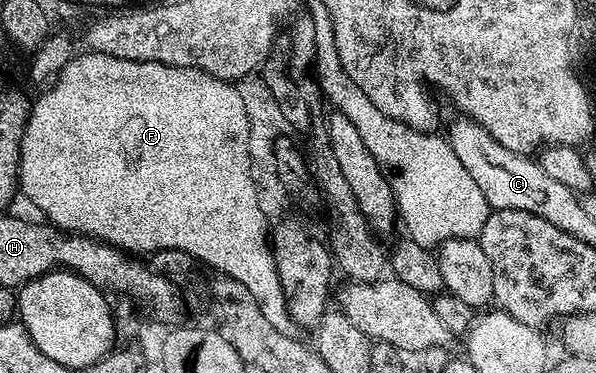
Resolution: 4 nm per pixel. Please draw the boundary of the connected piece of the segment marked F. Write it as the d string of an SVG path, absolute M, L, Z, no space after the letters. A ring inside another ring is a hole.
M85 52L86 54L79 53L77 56L71 58L70 63L62 69L61 74L53 79L52 85L48 88L51 90L46 91L40 95L30 107L30 118L26 122L26 131L24 132L24 140L22 141L22 159L18 165L18 185L21 193L26 193L26 198L38 210L43 210L47 214L45 217L49 219L53 225L57 226L60 230L73 232L75 234L85 234L87 238L96 238L100 242L108 242L111 246L117 246L123 252L133 252L135 255L143 254L149 256L156 250L160 249L180 249L188 253L193 258L195 263L200 264L203 262L206 266L211 266L212 271L217 272L219 275L226 275L231 277L232 280L238 280L241 284L252 292L256 298L256 302L260 304L260 309L264 312L265 319L272 324L272 327L278 332L293 335L296 327L290 314L286 310L286 301L284 300L284 288L280 284L280 276L276 272L276 264L274 263L274 252L272 249L272 226L262 226L262 214L258 214L258 202L254 202L254 186L250 186L250 170L246 170L246 160L252 156L252 149L250 149L250 127L252 126L251 115L242 118L242 113L248 110L248 103L242 99L242 94L237 90L233 81L225 78L217 78L212 74L205 74L202 70L189 70L188 68L176 68L168 64L160 64L159 62L137 62L136 60L118 59L116 56L108 56L107 54L99 54L97 52Z

